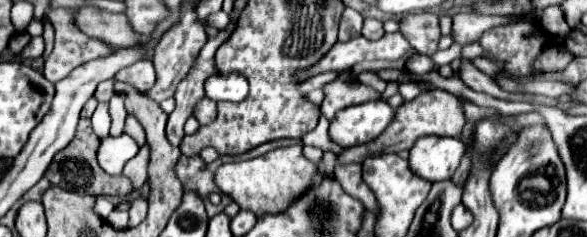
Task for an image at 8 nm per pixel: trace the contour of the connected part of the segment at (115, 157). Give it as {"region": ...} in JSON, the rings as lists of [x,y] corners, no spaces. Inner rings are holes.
{"region":[[[123,133],[119,137],[105,137],[105,139],[101,139],[97,159],[105,173],[119,177],[119,175],[123,175],[125,163],[133,158],[139,149],[137,143],[127,133]]]}

